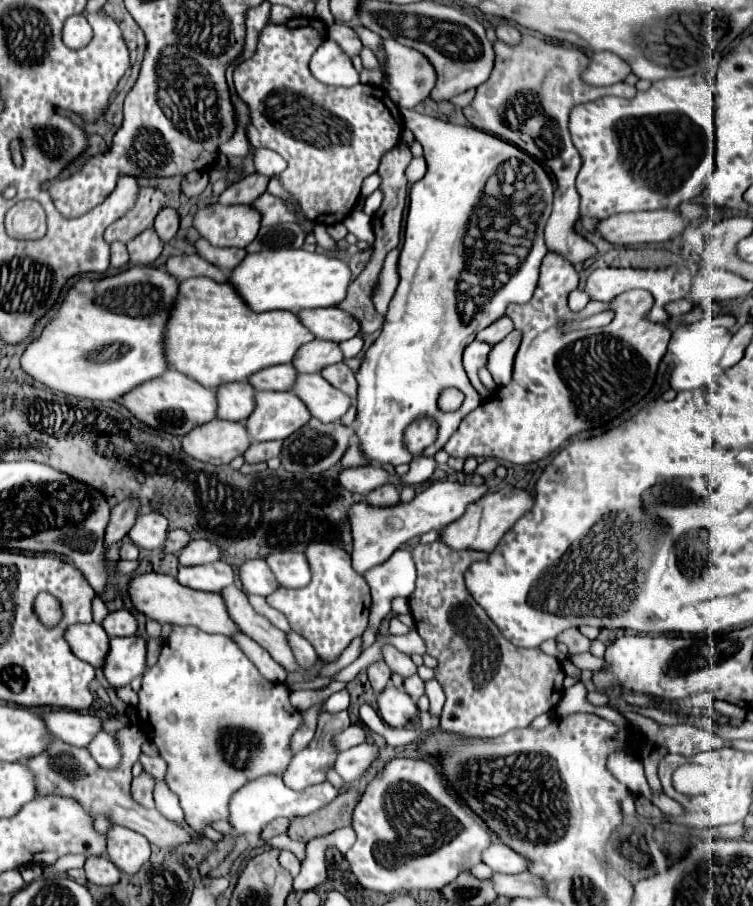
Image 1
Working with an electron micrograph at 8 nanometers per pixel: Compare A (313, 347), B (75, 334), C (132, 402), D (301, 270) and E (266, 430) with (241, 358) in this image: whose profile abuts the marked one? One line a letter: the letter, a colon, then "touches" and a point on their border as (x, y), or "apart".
A: touches (301, 347)
B: touches (166, 326)
C: touches (192, 378)
D: touches (253, 309)
E: apart

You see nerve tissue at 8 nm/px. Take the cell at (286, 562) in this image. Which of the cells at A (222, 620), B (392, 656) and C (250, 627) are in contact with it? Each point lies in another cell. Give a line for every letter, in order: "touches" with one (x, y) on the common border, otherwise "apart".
A: apart
B: apart
C: apart

